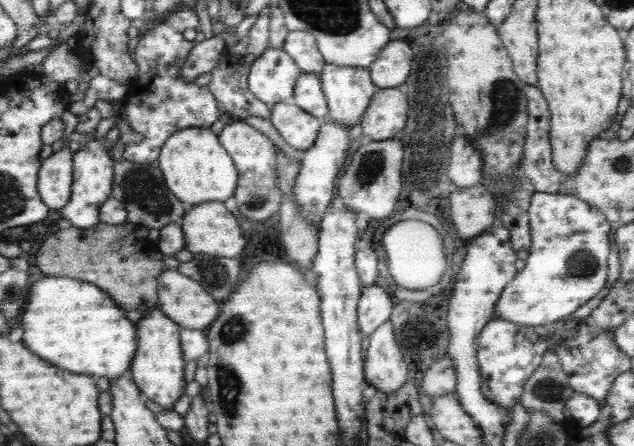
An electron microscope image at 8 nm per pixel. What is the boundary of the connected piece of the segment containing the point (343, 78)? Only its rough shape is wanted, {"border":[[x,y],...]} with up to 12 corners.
{"border":[[325,63],[331,120],[360,125],[379,87],[370,69]]}

